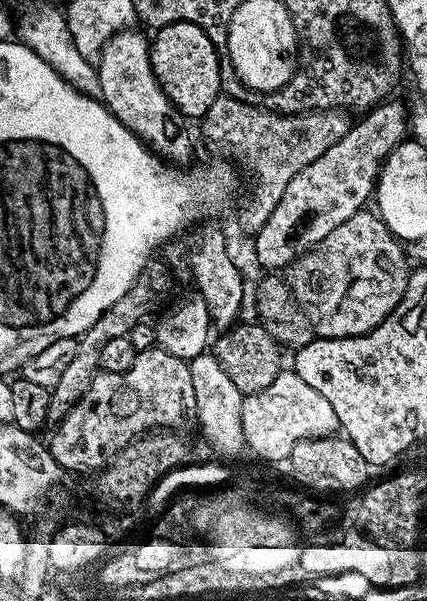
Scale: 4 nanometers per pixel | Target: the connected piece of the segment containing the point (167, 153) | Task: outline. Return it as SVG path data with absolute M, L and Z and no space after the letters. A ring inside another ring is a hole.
M137 28L120 30L101 50L97 59L99 98L106 108L122 122L136 138L140 138L158 158L169 164L185 164L193 154L193 138L189 135L190 123L185 114L171 104L167 92L155 80L151 68L150 39L144 38Z

